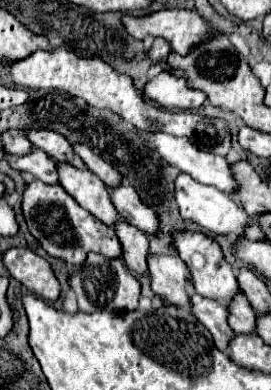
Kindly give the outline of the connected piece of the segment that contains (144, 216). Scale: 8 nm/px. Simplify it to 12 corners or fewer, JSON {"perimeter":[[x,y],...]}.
{"perimeter":[[131,184],[115,188],[111,200],[123,220],[145,234],[159,220]]}

